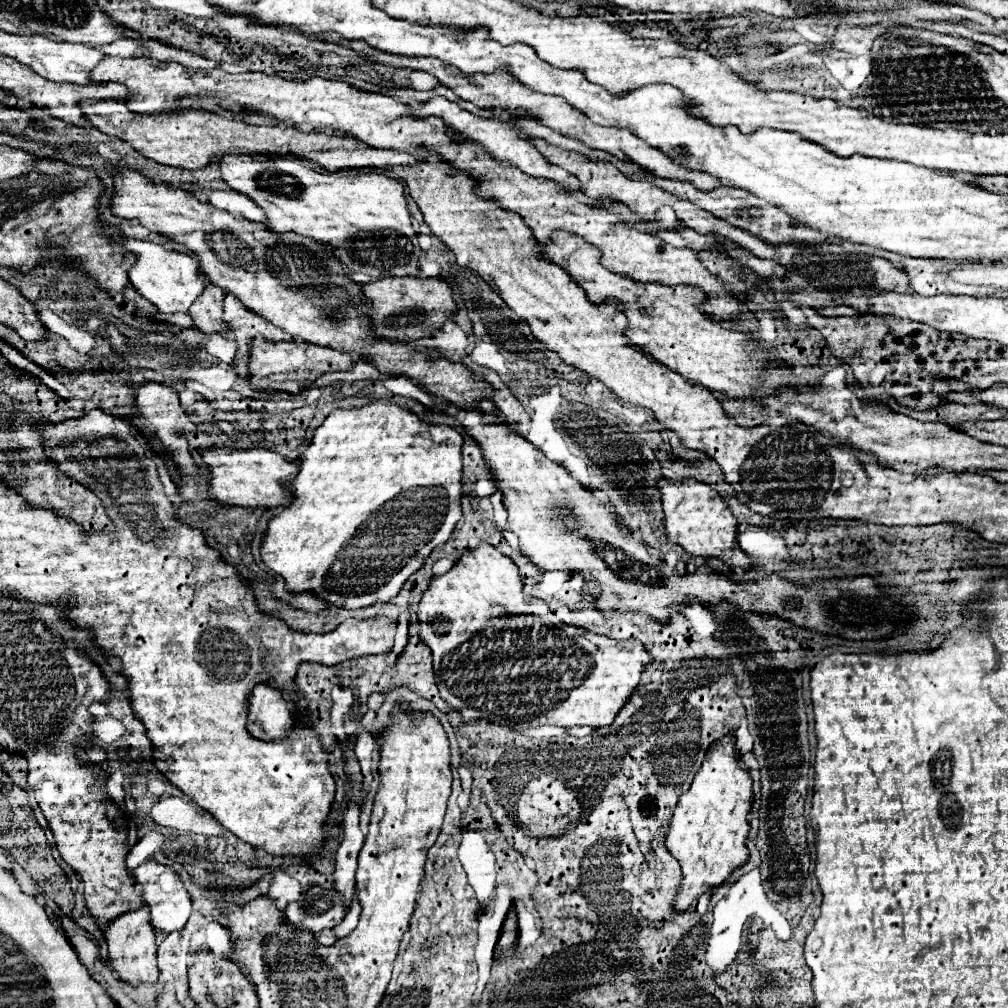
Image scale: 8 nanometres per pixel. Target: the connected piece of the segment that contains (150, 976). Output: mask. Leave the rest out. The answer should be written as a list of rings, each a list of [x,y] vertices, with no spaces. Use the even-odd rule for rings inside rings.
[[[148,908],[126,912],[116,920],[104,926],[104,936],[108,942],[108,956],[110,966],[116,970],[120,980],[126,982],[156,982],[158,980],[158,966],[156,966],[156,942],[154,930],[148,926]]]

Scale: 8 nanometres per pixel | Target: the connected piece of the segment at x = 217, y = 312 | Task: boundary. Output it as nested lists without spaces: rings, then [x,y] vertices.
[[[208,286],[202,296],[192,304],[190,316],[194,318],[194,326],[204,334],[228,334],[230,328],[222,320],[222,300],[224,290],[218,286]]]

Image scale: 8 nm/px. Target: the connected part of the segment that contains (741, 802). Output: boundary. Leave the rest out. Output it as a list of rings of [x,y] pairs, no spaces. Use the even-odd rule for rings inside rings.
[[[728,734],[718,742],[710,744],[702,768],[698,770],[692,786],[680,796],[670,832],[666,836],[666,848],[678,858],[682,866],[682,882],[678,888],[676,908],[688,910],[698,902],[708,886],[722,884],[730,872],[748,860],[746,836],[750,832],[748,812],[752,808],[752,778],[742,768],[736,752],[736,736]]]

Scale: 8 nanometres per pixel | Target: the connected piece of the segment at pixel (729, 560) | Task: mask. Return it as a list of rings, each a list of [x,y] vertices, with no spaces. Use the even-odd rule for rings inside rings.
[[[704,482],[662,484],[662,506],[666,514],[666,536],[670,542],[682,546],[692,556],[716,558],[728,566],[744,568],[744,560],[750,560],[738,546],[738,522],[728,510],[726,502]]]

